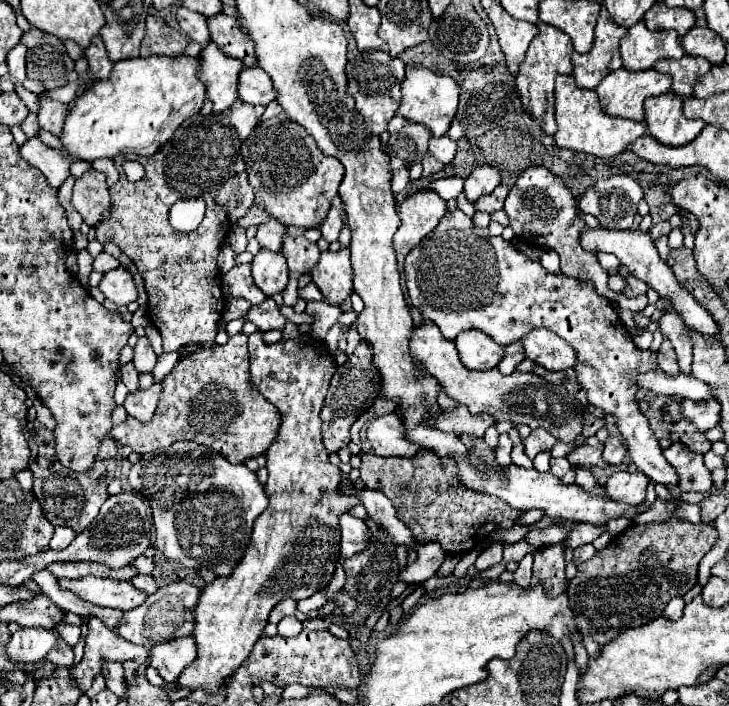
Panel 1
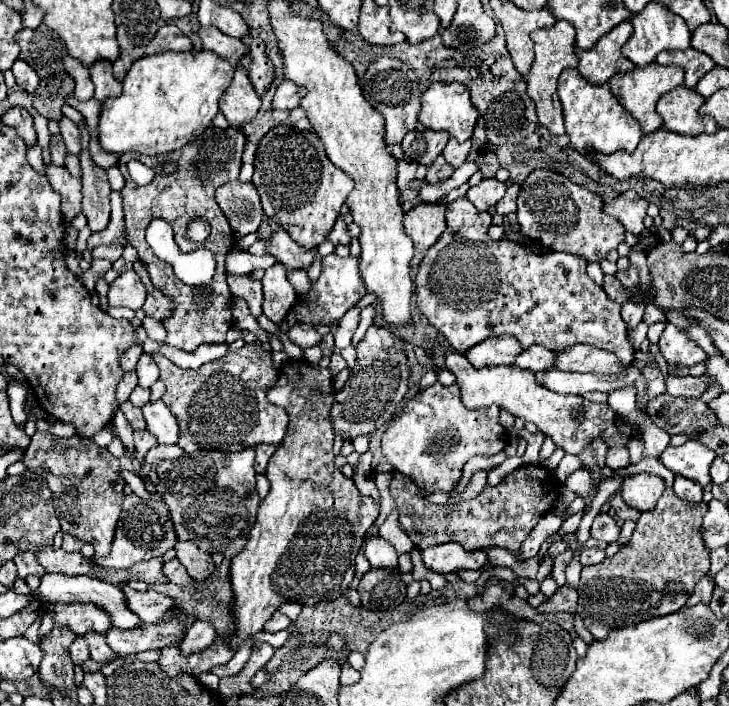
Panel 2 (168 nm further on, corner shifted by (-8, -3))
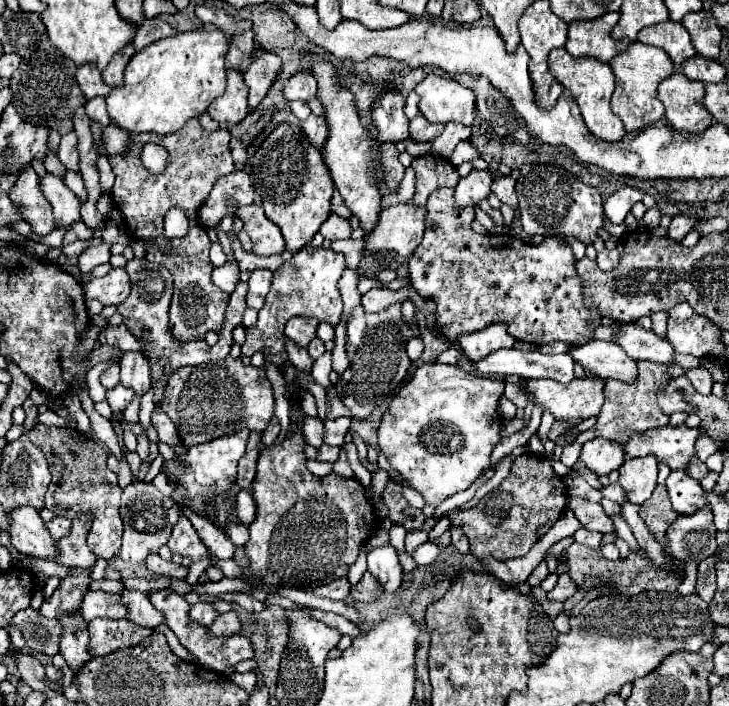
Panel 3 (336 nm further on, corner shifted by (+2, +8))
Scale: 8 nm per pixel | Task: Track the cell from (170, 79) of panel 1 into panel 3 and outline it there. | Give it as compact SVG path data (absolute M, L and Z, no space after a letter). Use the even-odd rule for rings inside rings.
M199 29L159 39L135 53L125 67L125 81L105 97L111 123L133 133L169 135L189 119L207 111L209 103L225 91L227 35L219 29Z

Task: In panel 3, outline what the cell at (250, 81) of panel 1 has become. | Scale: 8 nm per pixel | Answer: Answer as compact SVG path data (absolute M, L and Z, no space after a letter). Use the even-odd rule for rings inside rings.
M299 71L283 83L283 95L289 101L293 101L293 99L309 101L309 99L315 97L315 93L317 93L317 81L307 71Z

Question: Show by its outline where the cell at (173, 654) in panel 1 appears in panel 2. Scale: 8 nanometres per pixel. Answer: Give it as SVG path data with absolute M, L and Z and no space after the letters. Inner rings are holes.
M197 620L185 634L183 642L181 642L181 654L189 656L193 652L201 652L203 648L207 648L213 640L217 638L217 632L213 628L211 622L207 620Z

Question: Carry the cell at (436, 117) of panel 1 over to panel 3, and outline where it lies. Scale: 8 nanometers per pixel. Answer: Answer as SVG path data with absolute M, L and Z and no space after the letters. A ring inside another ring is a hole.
M427 75L415 93L421 97L419 111L431 123L473 123L475 95L471 89L463 87L455 79Z

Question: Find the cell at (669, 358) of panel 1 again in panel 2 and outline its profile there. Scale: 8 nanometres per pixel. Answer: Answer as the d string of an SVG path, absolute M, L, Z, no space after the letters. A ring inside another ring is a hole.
M667 324L665 332L661 334L659 350L663 352L663 356L667 358L669 364L677 362L683 366L695 366L707 358L703 348L697 342L693 342L687 336L687 332L675 328L673 324Z

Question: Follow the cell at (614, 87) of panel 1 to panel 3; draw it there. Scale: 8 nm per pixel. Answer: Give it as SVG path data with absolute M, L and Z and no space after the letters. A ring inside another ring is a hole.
M633 41L627 53L613 57L609 65L615 73L615 93L611 99L611 109L623 121L625 131L637 131L659 121L665 109L663 103L657 99L657 85L675 71L669 55L659 47L647 47L641 41Z

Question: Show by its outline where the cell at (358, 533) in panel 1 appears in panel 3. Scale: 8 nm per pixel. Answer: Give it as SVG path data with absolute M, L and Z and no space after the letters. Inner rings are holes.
M375 547L367 553L367 563L369 563L369 573L373 573L373 577L377 577L381 581L381 585L385 587L387 593L397 591L397 587L401 585L401 565L397 559L395 549L389 547Z

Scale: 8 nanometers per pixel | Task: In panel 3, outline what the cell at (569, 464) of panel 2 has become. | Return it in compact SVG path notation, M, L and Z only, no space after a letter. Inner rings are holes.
M575 441L573 445L563 447L563 455L561 455L561 463L567 467L573 467L573 463L579 459L579 451L581 451L581 441Z

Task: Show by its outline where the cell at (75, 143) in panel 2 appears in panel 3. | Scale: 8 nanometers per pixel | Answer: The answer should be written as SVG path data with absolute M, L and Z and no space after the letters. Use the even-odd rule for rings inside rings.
M69 131L65 135L61 135L61 143L59 143L59 151L57 151L61 163L71 169L71 171L77 171L77 161L79 161L79 155L77 155L77 137L75 137L75 131Z

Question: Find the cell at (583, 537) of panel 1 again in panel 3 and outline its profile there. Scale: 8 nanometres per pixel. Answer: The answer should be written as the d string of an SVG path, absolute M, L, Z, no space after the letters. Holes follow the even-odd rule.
M569 497L567 507L579 517L579 521L585 529L599 531L599 533L613 531L613 521L609 519L609 515L603 511L603 507L599 503L593 503L583 497Z

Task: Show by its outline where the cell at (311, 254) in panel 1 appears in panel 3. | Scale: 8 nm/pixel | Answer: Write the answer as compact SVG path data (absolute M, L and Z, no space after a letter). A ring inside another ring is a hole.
M249 205L237 211L237 217L245 223L245 231L253 241L253 253L257 255L283 255L285 241L279 227L269 221L261 205Z

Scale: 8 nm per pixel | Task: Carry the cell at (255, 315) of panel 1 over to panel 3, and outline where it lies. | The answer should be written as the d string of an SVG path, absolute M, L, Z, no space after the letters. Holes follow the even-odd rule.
M293 317L293 319L289 319L287 325L285 325L285 335L287 335L291 341L297 341L297 345L307 347L309 341L315 337L317 325L319 325L317 319Z

